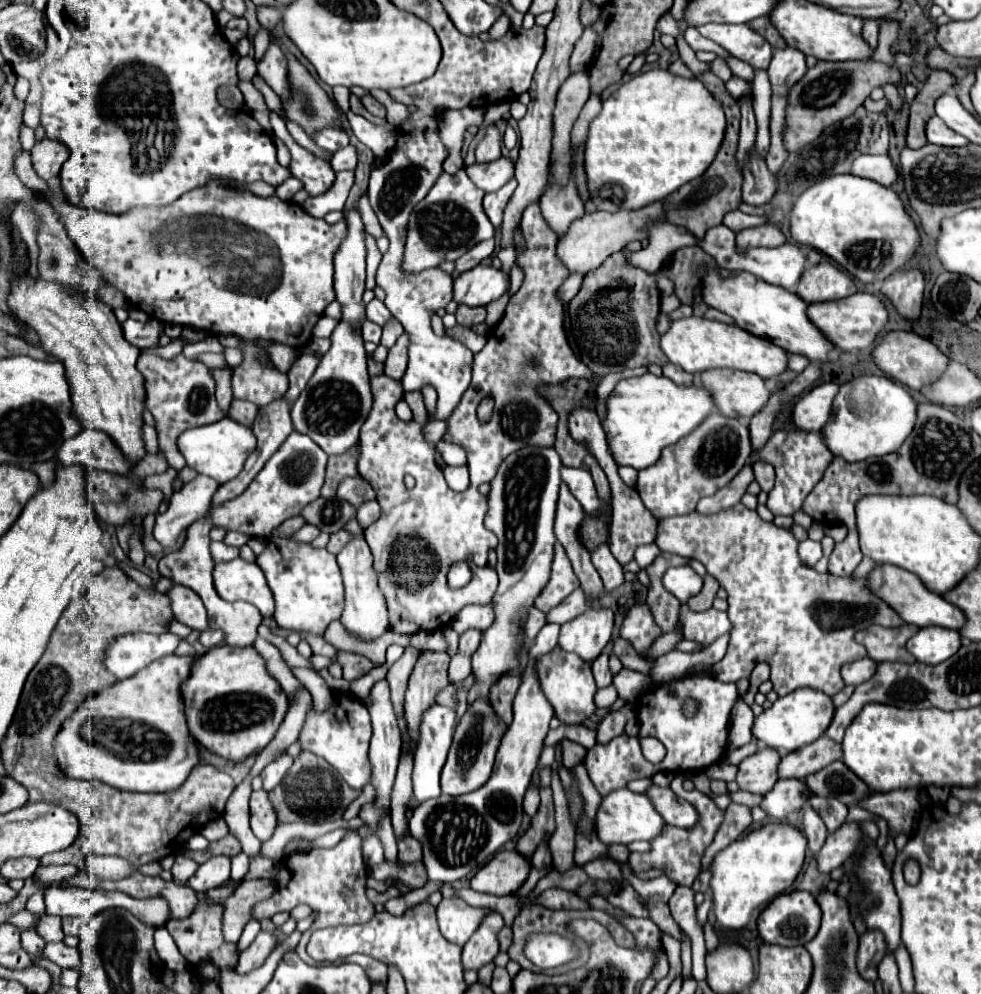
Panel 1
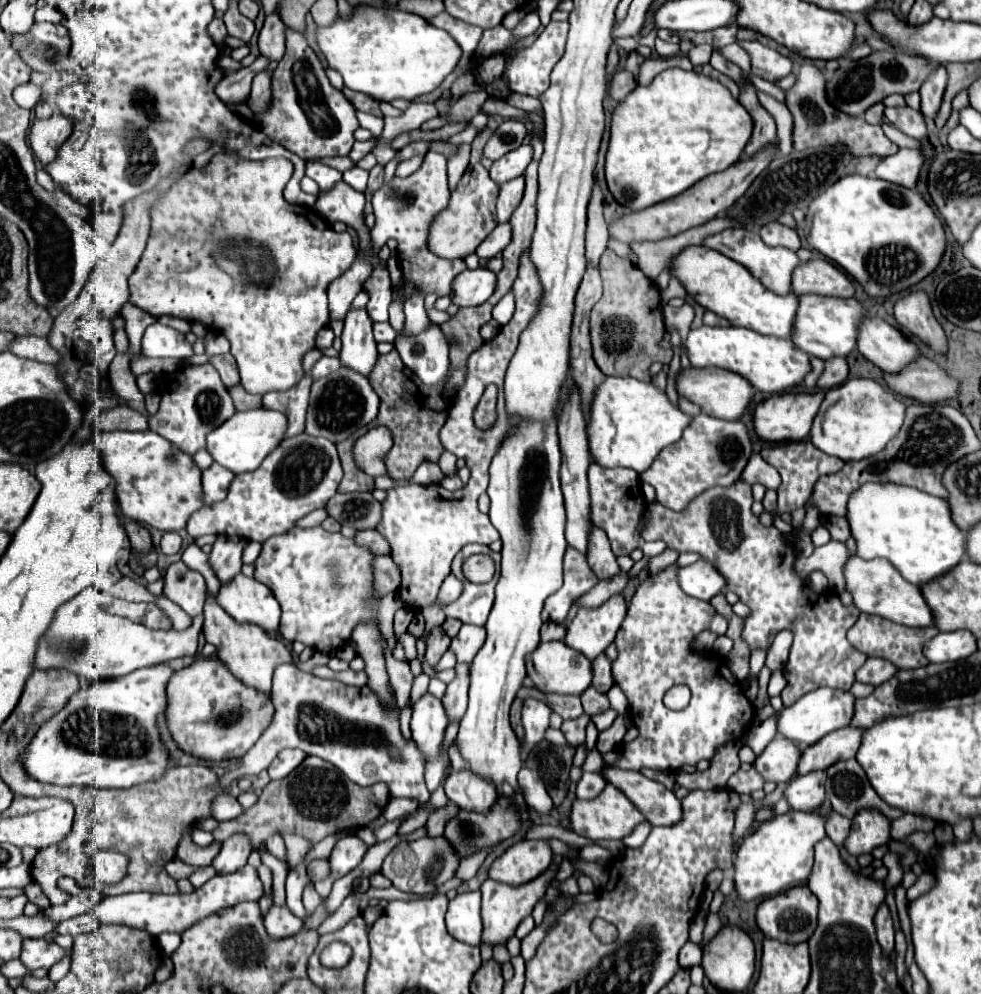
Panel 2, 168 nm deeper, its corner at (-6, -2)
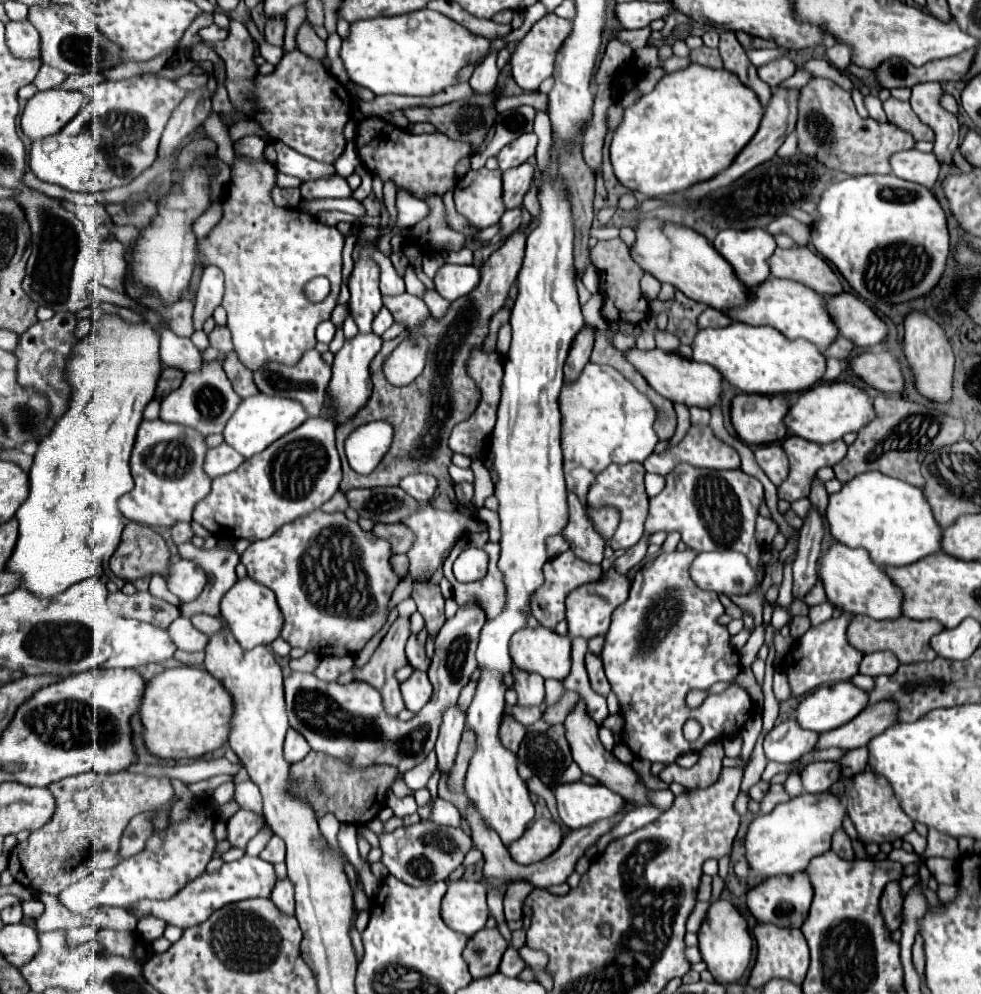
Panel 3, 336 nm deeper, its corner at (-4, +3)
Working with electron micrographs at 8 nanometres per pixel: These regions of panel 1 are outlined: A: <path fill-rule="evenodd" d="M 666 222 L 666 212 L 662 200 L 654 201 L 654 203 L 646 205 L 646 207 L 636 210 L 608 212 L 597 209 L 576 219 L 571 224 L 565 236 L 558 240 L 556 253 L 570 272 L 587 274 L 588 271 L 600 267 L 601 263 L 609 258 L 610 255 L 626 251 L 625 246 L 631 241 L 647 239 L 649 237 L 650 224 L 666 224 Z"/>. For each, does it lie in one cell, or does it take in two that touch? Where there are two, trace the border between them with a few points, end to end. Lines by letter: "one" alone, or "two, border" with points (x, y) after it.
A: one

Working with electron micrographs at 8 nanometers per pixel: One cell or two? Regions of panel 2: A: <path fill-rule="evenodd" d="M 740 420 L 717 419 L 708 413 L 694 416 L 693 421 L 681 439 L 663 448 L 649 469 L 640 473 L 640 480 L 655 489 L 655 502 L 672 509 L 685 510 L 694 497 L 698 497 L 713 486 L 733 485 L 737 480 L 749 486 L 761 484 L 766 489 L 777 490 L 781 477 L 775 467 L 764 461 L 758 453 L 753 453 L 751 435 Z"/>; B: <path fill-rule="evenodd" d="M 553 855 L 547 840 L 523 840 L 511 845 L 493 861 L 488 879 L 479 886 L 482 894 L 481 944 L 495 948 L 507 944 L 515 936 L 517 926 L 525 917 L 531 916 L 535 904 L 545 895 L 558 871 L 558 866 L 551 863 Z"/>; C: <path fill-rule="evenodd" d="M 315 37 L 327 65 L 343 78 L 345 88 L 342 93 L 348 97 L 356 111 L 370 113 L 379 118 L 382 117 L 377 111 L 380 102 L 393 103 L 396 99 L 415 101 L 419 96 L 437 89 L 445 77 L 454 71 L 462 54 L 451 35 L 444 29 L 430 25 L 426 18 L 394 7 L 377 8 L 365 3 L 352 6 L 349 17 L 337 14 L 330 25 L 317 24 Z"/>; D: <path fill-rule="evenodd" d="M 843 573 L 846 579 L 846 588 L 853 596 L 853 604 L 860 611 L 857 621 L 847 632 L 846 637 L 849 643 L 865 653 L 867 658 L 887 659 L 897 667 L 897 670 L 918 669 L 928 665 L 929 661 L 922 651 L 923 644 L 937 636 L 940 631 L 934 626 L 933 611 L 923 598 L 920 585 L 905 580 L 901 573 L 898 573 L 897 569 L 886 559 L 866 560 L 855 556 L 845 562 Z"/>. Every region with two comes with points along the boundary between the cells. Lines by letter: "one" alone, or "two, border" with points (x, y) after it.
A: two, border (753, 454), (749, 457), (740, 473), (740, 479)
B: two, border (552, 865), (527, 883), (521, 883), (516, 886), (498, 882), (491, 878), (488, 879)
C: two, border (345, 87), (359, 90), (380, 101)
D: two, border (860, 612), (869, 612), (883, 616), (907, 626), (933, 626)

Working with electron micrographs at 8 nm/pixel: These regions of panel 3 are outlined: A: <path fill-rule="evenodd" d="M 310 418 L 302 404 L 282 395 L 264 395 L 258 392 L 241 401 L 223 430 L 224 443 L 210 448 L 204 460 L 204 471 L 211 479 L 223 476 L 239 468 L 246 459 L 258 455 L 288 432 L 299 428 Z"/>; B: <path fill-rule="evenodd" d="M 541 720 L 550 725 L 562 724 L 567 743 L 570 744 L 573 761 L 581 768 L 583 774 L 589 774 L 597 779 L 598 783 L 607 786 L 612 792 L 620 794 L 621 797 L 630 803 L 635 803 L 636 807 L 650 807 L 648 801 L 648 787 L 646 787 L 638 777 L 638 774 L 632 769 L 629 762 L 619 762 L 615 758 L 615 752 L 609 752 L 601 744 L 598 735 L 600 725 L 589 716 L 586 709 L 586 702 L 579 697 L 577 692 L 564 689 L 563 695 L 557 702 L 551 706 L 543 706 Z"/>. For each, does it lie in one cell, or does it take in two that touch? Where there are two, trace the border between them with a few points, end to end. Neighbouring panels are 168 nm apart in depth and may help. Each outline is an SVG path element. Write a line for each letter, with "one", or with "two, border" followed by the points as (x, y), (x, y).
A: two, border (224, 443), (230, 444), (246, 458)
B: two, border (579, 697), (566, 714), (562, 723)

